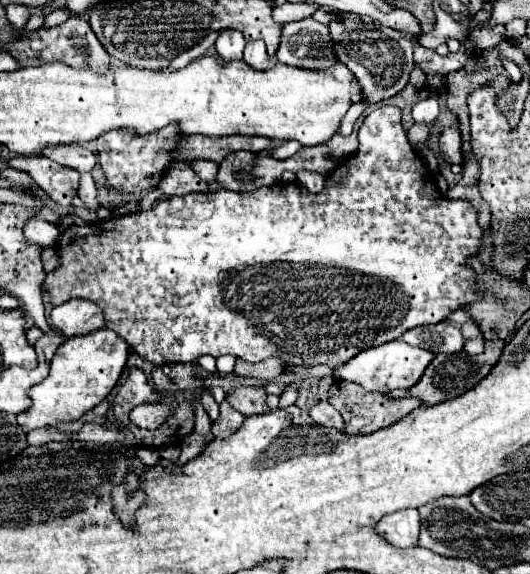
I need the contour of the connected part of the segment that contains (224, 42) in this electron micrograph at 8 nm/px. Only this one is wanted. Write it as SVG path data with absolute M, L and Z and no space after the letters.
M222 30L216 40L216 52L224 62L242 60L242 52L246 48L246 38L240 30Z

